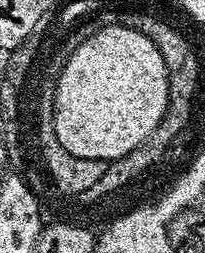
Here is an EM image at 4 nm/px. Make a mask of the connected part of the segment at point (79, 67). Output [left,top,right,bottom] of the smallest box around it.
[55,25,169,163]

